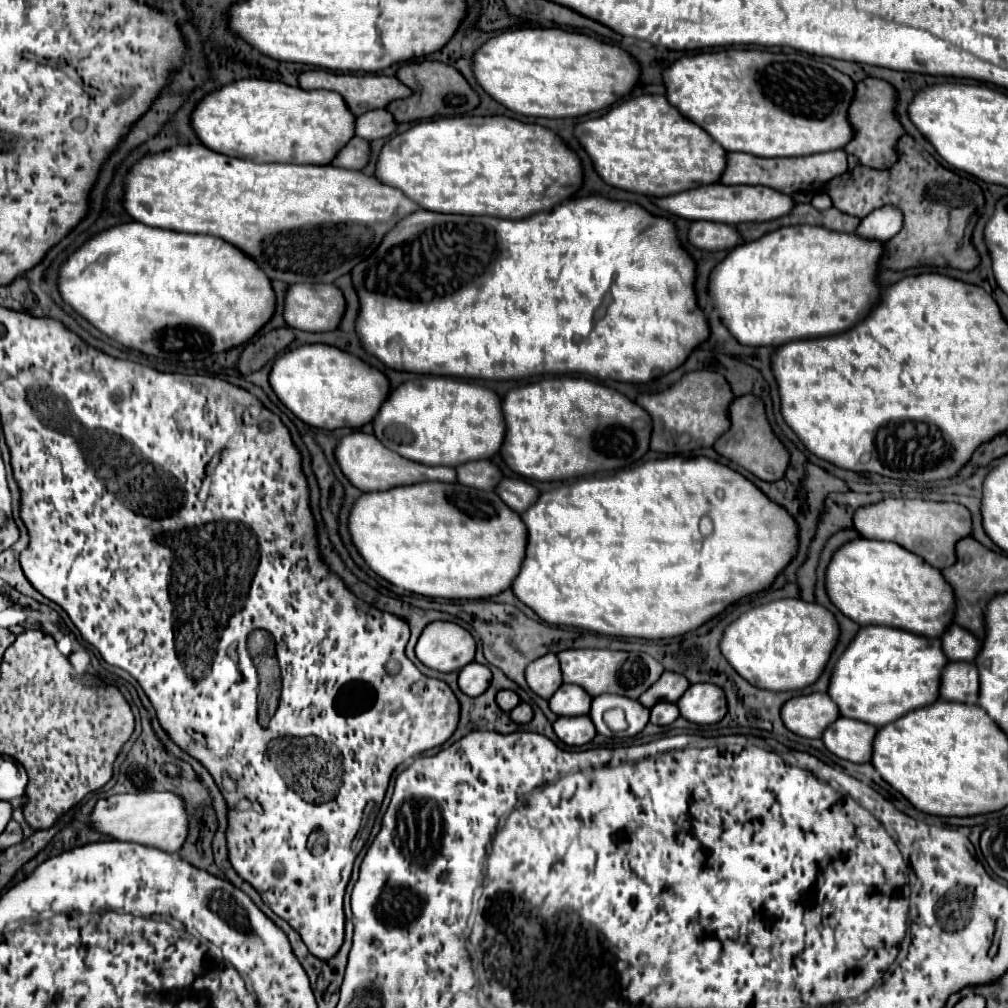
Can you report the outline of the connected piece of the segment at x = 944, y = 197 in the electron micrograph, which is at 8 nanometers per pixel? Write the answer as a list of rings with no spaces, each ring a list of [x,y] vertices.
[[[903,136],[899,140],[899,162],[895,166],[891,166],[887,170],[857,166],[853,172],[845,172],[843,176],[831,180],[827,184],[827,188],[829,188],[829,196],[833,200],[833,206],[845,214],[851,214],[857,218],[865,218],[871,210],[875,210],[877,206],[885,206],[885,204],[893,204],[893,206],[903,210],[903,216],[905,216],[903,230],[897,236],[893,236],[889,242],[885,242],[887,252],[881,260],[883,268],[907,270],[907,268],[917,268],[917,266],[937,266],[937,268],[951,266],[951,268],[969,272],[969,270],[977,268],[981,262],[979,252],[971,244],[971,234],[973,234],[973,228],[977,224],[977,216],[983,212],[983,206],[985,206],[983,190],[979,188],[979,184],[975,180],[969,180],[969,178],[941,166],[911,136]]]

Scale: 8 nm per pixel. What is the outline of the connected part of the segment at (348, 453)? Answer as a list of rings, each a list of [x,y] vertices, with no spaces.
[[[353,432],[349,436],[345,436],[337,450],[335,450],[337,462],[343,470],[343,474],[349,478],[349,482],[353,486],[357,486],[363,492],[383,492],[383,490],[391,490],[397,486],[411,486],[411,484],[419,484],[419,482],[429,482],[429,480],[437,480],[437,482],[457,482],[457,472],[455,468],[447,468],[447,466],[425,466],[413,460],[407,460],[403,456],[399,456],[397,452],[385,448],[377,438],[373,438],[371,434],[363,434],[363,432]]]

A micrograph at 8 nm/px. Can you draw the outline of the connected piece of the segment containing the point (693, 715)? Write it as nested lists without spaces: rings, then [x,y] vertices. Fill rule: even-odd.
[[[691,684],[677,706],[681,716],[695,724],[715,724],[727,714],[725,692],[715,684]]]

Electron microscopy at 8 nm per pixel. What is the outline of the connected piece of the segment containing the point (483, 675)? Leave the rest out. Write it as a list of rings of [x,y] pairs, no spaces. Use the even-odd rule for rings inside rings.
[[[471,662],[459,672],[459,688],[467,696],[481,696],[491,682],[491,670],[483,664]]]

